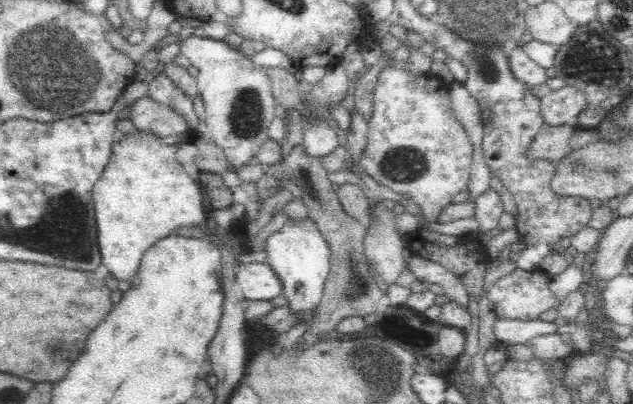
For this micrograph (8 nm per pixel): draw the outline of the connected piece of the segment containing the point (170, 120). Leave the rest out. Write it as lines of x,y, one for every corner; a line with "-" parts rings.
148,96
137,99
133,107
123,113
120,118
127,117
135,125
137,132
151,132
157,138
165,139
172,135
189,132
189,126
181,114
177,114
169,106
163,106
151,100

